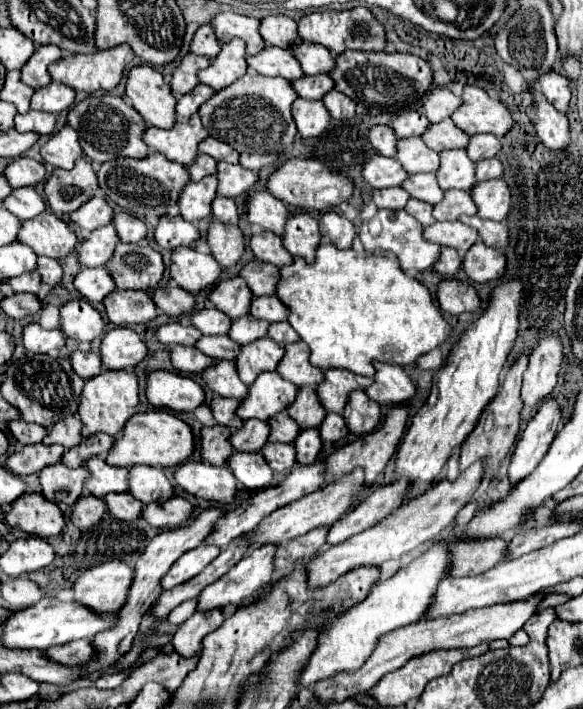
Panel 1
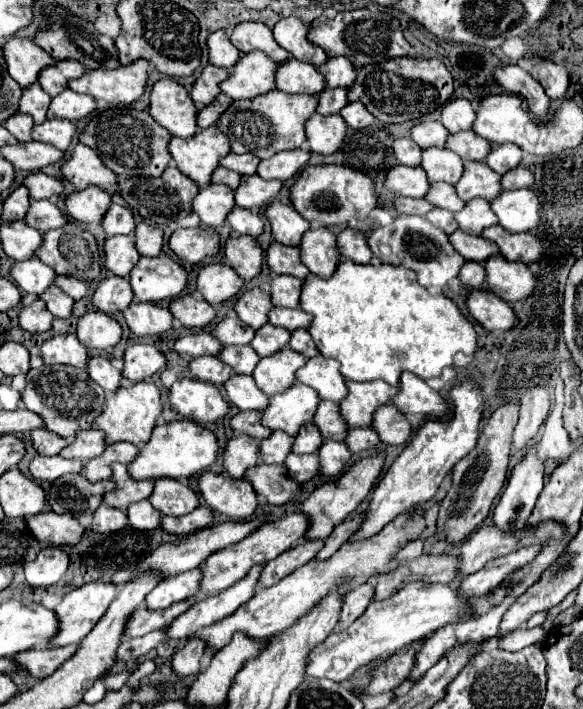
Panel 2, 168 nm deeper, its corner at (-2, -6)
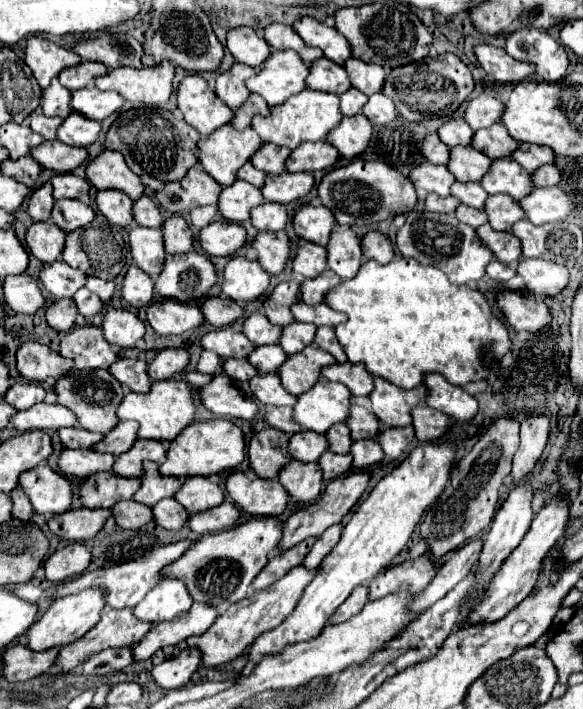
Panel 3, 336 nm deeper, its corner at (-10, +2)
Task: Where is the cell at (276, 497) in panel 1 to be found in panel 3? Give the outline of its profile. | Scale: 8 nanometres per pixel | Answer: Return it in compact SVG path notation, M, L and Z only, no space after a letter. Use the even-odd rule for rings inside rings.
M180 540L180 542L174 542L174 544L164 544L164 546L152 550L150 554L146 554L144 558L138 558L138 560L130 560L130 562L116 564L116 566L110 566L110 568L88 570L80 578L62 586L56 594L56 598L64 596L64 594L70 594L70 592L80 592L88 586L102 586L102 588L108 590L108 606L112 606L112 608L136 606L160 582L160 568L166 568L168 564L172 564L172 560L178 560L192 544L196 544L196 542L194 540Z

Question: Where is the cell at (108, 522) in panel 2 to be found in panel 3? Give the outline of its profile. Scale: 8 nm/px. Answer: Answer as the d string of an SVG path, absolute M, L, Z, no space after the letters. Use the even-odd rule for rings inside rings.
M120 500L120 504L112 508L112 518L120 528L142 528L152 520L152 510L136 500Z

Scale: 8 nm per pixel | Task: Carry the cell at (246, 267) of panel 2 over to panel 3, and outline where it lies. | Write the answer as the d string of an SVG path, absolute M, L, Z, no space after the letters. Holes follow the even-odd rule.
M260 232L252 240L258 262L268 274L280 274L290 260L290 242L286 232Z

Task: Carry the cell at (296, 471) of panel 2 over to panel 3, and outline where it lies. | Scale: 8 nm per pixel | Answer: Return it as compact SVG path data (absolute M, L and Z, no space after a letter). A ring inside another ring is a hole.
M324 452L318 460L322 468L322 476L326 482L344 476L348 470L352 470L352 456L350 454L334 454L334 452Z

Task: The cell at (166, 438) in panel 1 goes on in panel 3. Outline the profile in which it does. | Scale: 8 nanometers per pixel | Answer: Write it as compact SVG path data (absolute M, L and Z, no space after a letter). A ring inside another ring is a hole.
M224 418L204 420L204 422L192 422L172 444L168 446L166 460L160 464L160 472L164 476L210 476L220 472L230 472L238 468L238 464L244 460L244 434L242 430Z

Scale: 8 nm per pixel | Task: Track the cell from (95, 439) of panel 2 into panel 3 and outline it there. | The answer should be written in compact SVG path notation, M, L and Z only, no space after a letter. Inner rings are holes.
M118 422L116 428L112 428L112 432L104 434L104 440L100 444L96 444L94 450L96 452L110 452L110 454L118 456L134 444L136 430L138 430L136 422Z

